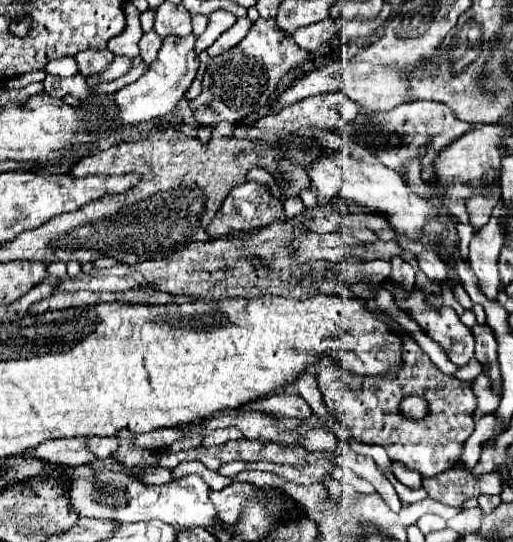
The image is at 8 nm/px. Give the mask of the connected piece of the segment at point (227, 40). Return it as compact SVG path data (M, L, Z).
M239 18L229 30L225 30L225 32L207 48L209 56L211 56L211 58L213 58L213 56L219 56L219 54L231 50L233 46L237 46L237 44L247 36L247 32L251 30L251 26L253 26L253 24L251 24L249 18Z

